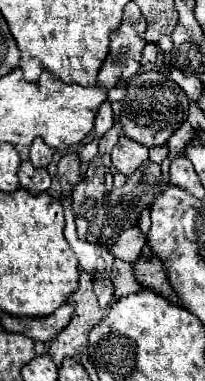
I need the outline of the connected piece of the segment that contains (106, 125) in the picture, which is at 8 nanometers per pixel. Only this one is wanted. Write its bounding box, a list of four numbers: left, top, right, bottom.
[95,102,113,138]

